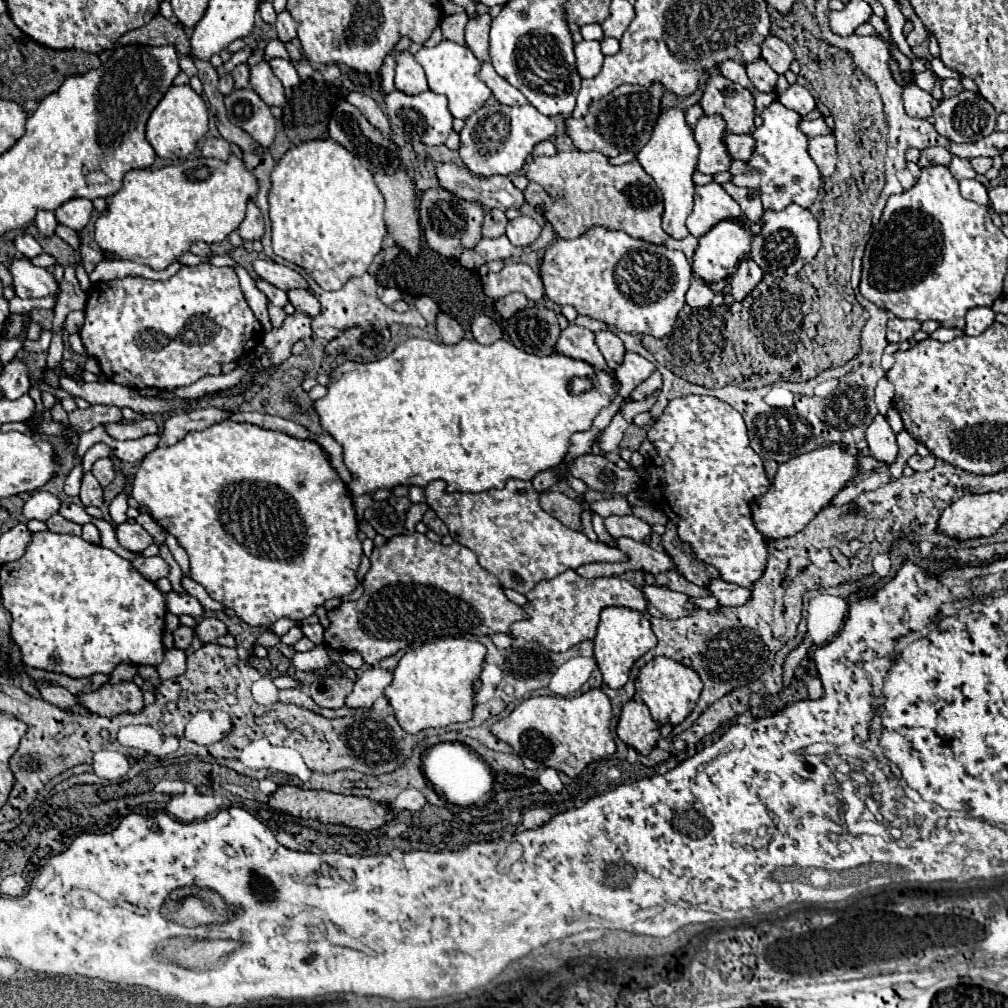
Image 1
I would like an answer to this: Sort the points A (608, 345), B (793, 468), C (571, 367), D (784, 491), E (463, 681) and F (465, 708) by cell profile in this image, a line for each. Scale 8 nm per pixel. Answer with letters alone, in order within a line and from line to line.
A
B D
C
E F

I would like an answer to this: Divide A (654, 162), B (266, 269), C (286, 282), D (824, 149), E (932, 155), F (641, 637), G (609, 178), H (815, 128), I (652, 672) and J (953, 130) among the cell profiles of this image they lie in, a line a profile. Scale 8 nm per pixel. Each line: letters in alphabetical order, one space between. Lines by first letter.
A
B C
D
E
F
G
H
I
J

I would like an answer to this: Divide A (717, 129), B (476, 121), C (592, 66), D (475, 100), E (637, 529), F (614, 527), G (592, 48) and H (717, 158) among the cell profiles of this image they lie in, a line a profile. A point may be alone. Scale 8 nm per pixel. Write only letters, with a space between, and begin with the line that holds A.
A H
B
C G
D
E F

